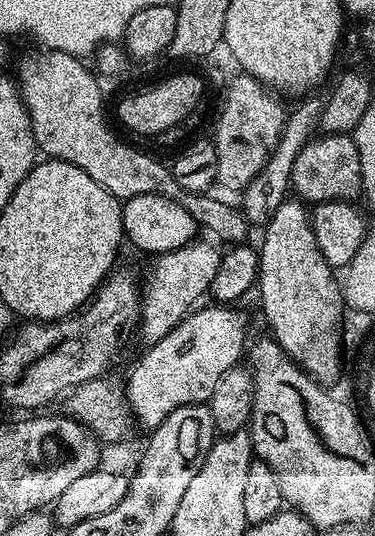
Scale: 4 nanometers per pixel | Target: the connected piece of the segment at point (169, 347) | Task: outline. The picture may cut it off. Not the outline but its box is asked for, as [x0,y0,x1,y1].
[124,303,246,430]

